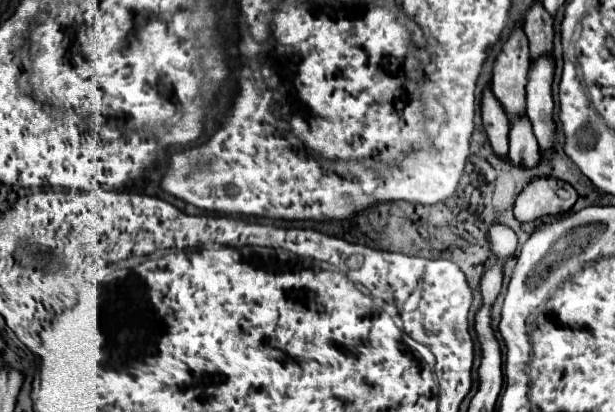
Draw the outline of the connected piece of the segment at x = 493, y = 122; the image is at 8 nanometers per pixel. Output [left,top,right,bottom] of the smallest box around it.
[481,86,509,158]

